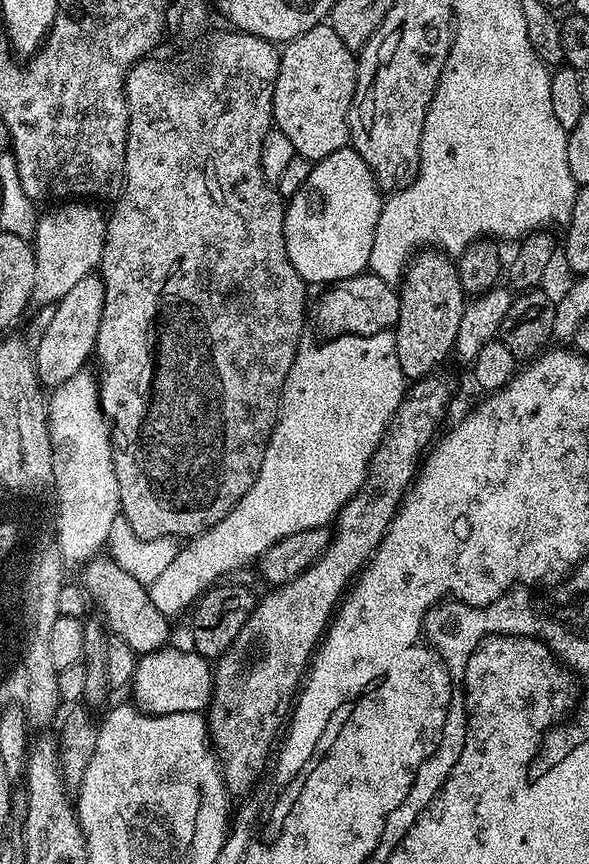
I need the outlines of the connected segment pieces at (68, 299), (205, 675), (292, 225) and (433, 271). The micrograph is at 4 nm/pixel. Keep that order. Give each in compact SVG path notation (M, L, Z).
M96 274L82 278L82 282L76 283L64 297L56 301L40 341L34 344L36 378L45 389L53 390L66 383L85 367L87 360L89 363L96 347L98 322L103 309L104 281Z
M165 646L157 652L143 653L137 659L130 685L133 696L131 699L135 707L152 716L183 712L203 713L212 701L213 665L194 650L183 652L180 648L172 647Z
M343 148L313 163L306 182L302 182L302 190L287 197L284 209L286 254L294 270L298 270L298 274L304 279L305 285L336 286L346 278L361 275L368 268L370 250L374 250L374 230L378 226L381 203L382 189L376 183L376 176L355 148Z
M422 252L413 257L398 284L400 309L394 329L394 343L399 371L409 381L433 371L435 364L443 362L456 347L458 322L462 322L462 310L466 295L459 284L457 265L440 252Z

